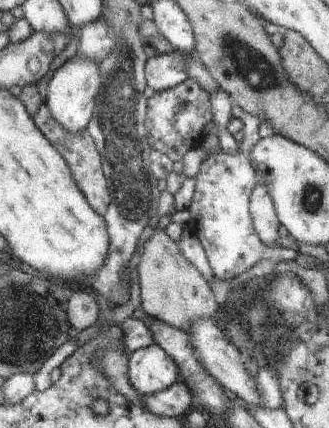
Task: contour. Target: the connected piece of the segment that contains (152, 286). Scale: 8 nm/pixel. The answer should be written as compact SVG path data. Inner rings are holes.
M149 228L140 243L144 248L137 267L139 287L141 289L141 311L154 316L176 329L189 331L191 321L197 318L216 320L219 305L202 274L188 261L180 251L179 245L165 230Z

